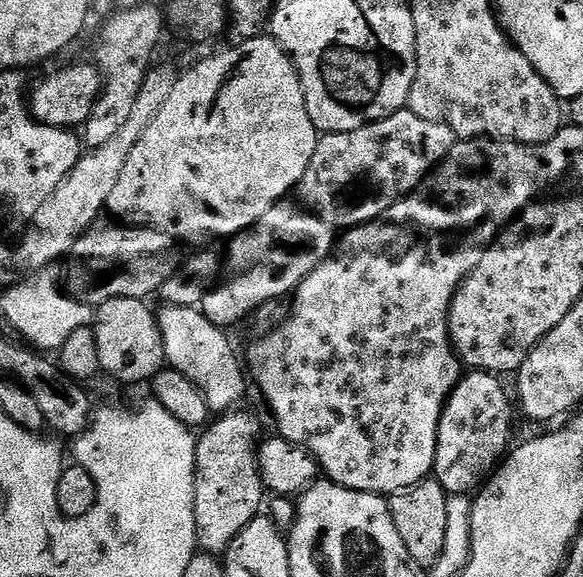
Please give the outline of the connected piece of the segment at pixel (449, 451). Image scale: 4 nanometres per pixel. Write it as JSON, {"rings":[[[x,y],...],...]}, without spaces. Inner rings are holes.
{"rings":[[[472,370],[461,375],[458,386],[442,410],[442,418],[438,422],[434,479],[448,491],[449,496],[475,493],[509,451],[514,404],[509,389],[507,392],[500,380],[503,379],[491,372]]]}

